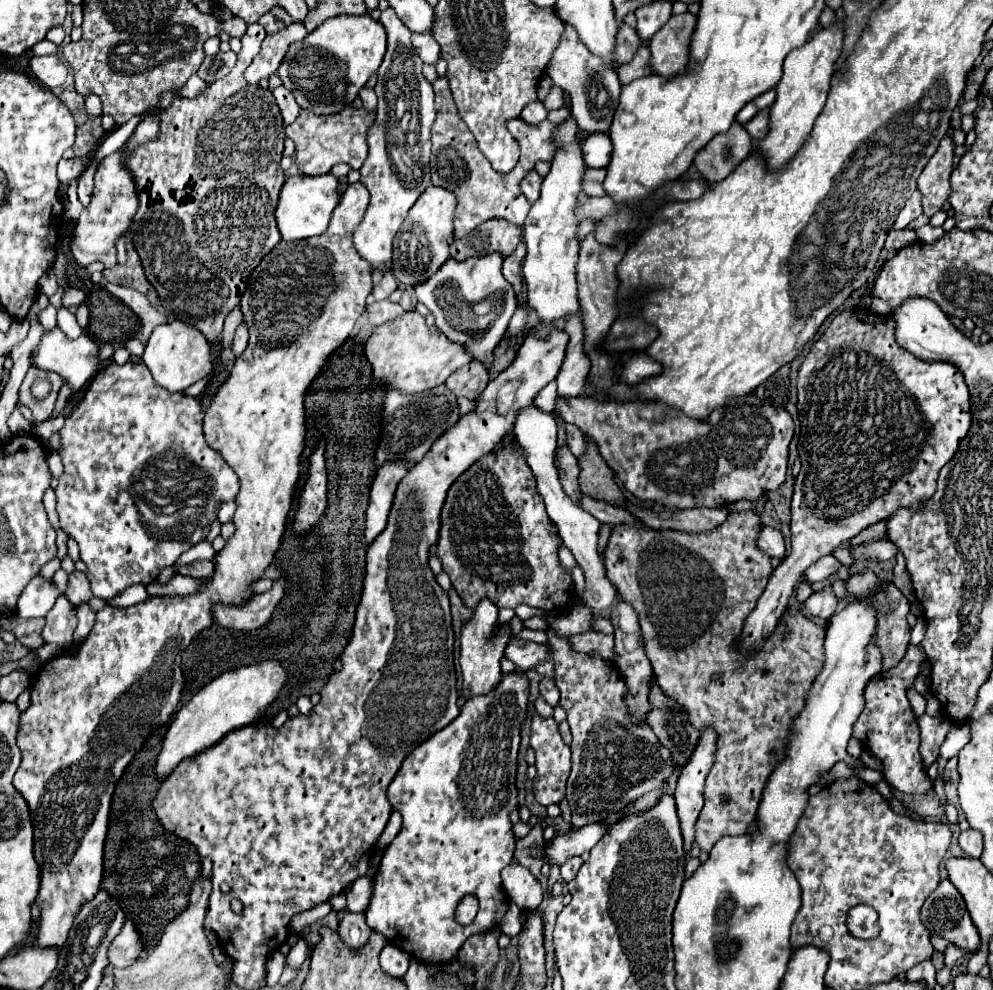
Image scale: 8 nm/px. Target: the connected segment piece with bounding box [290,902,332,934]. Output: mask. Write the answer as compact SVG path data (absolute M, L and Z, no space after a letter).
M324 902L324 904L318 904L318 906L314 906L314 908L310 908L310 910L304 910L304 912L300 912L300 914L296 914L294 918L292 918L292 922L290 922L290 926L292 926L292 930L298 934L298 932L302 932L302 930L306 930L308 926L312 926L314 922L318 922L318 920L322 920L328 912L332 910L332 906L330 906L330 902Z

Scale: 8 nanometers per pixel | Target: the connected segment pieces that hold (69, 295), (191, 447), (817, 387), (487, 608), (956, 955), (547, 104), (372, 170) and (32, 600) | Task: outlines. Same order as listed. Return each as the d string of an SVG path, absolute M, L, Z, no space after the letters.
M70 288L70 290L64 294L62 304L68 306L68 308L72 308L72 306L80 306L80 304L84 302L84 298L86 298L86 292L84 292L82 288Z
M108 362L88 384L84 398L80 400L80 404L74 408L74 412L66 418L64 428L60 430L62 436L62 450L60 450L60 458L64 464L64 474L60 478L60 484L56 488L56 510L60 514L60 526L62 530L74 538L78 542L80 548L80 558L82 562L88 566L88 580L92 586L92 592L96 598L104 598L110 600L118 594L122 594L128 586L132 584L150 584L164 568L172 566L180 554L184 554L186 550L190 550L192 546L196 546L198 542L206 540L212 522L216 520L216 514L220 510L220 506L228 500L234 500L238 494L238 476L232 472L232 468L226 464L226 460L220 456L220 452L214 452L202 434L202 420L204 420L204 412L200 408L198 398L188 396L188 394L170 394L164 392L164 388L156 386L152 380L152 374L148 372L148 366L144 362L126 362L126 364L114 364Z
M844 310L840 312L832 324L826 328L826 332L822 334L820 340L814 342L814 346L810 348L806 360L800 366L800 376L798 376L798 412L800 412L800 422L802 422L802 430L800 430L800 442L798 442L798 452L800 452L800 460L802 460L802 470L796 478L794 484L794 498L792 498L792 550L790 554L780 562L780 566L774 568L768 586L764 590L764 594L760 596L756 608L748 614L748 618L744 620L744 632L738 636L738 652L742 656L752 656L756 652L760 652L766 644L766 640L772 636L772 630L776 630L780 616L784 614L784 610L788 608L788 598L794 592L794 586L800 582L804 570L816 562L818 558L830 554L834 548L838 548L840 544L852 540L856 534L860 534L866 526L876 524L880 520L890 518L898 508L902 506L910 506L910 508L922 508L920 502L926 502L934 490L936 490L936 478L938 472L942 470L944 464L948 464L952 460L952 456L956 454L960 440L968 434L970 424L972 424L972 412L970 412L970 394L968 388L964 384L964 376L962 372L954 366L954 364L928 364L924 360L918 360L916 356L912 356L910 352L906 352L904 348L898 346L898 342L894 340L894 320L882 318L878 314L874 314L872 310Z
M482 598L468 622L462 624L460 632L460 666L462 666L462 698L470 700L474 696L490 694L502 680L500 660L512 638L510 624L498 622L498 606L490 598Z
M949 945L949 947L944 951L945 965L948 968L952 969L958 959L970 953L971 952L968 952L967 950L964 950L962 948L958 948L957 946Z
M554 86L542 104L544 104L544 108L546 108L546 110L560 108L560 106L564 104L564 92L562 92L560 88L556 88L556 86Z
M392 8L382 12L380 24L388 36L388 50L382 66L378 68L378 82L374 88L378 96L376 122L368 130L370 150L364 166L360 168L360 182L370 192L370 206L358 232L354 232L354 246L360 256L372 264L372 268L390 262L392 240L400 230L400 224L404 222L412 204L430 184L430 136L436 118L434 90L422 74L422 60L414 52L410 28L396 16Z
M34 576L18 598L16 614L24 620L42 618L54 606L58 596L60 596L60 592L54 582L46 582L40 576Z

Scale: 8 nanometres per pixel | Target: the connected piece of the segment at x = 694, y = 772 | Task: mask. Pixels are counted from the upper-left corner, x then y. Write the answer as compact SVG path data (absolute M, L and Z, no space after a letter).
M704 728L700 732L698 746L694 748L688 764L682 768L680 778L678 778L678 786L676 786L676 792L674 792L686 854L688 854L690 844L694 840L694 822L700 814L702 804L704 804L702 792L704 792L706 776L708 776L708 772L714 764L716 740L718 740L718 736L712 728Z

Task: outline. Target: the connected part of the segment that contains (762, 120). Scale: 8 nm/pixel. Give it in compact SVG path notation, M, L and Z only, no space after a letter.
M764 110L764 112L756 114L750 122L744 124L744 128L748 130L748 134L750 134L752 140L760 140L760 138L766 136L766 132L768 132L768 112L770 110Z

